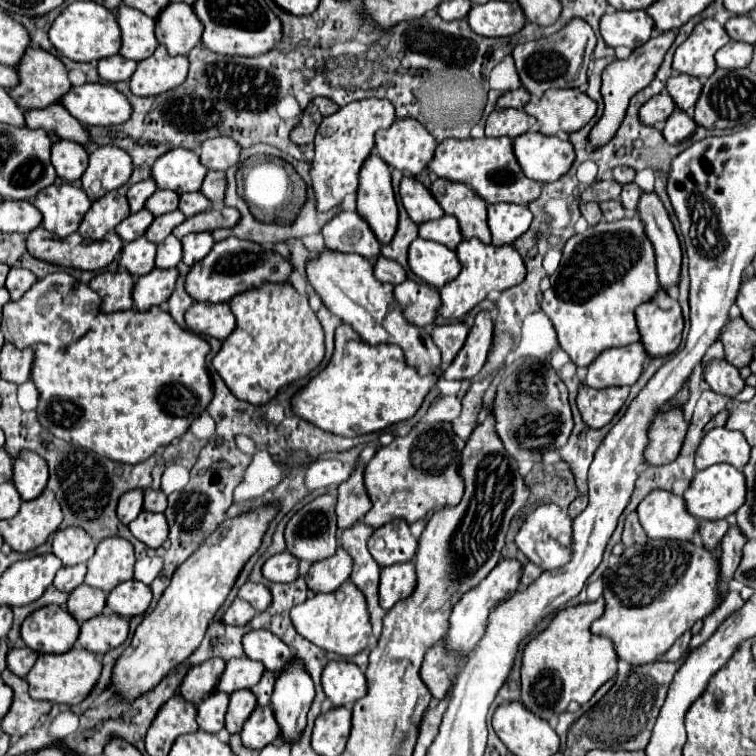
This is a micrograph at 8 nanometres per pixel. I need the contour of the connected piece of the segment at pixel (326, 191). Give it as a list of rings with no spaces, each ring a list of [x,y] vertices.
[[[366,98],[342,106],[336,114],[322,120],[314,146],[316,156],[312,160],[312,182],[320,210],[338,206],[348,192],[356,192],[358,174],[370,152],[374,150],[374,134],[380,128],[390,128],[396,120],[394,104],[384,98]]]

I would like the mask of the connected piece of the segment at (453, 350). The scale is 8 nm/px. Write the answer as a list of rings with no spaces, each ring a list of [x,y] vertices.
[[[454,322],[454,324],[444,324],[444,326],[432,328],[432,340],[442,352],[442,370],[446,370],[452,364],[452,360],[464,346],[468,330],[470,328],[466,322]]]

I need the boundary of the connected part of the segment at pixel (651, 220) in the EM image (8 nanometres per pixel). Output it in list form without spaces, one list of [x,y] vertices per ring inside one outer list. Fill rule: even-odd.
[[[648,192],[640,198],[638,204],[640,218],[644,220],[644,228],[648,238],[656,250],[656,264],[658,264],[658,280],[664,290],[678,286],[680,282],[680,266],[682,266],[682,250],[676,230],[668,218],[666,208],[662,206],[660,198],[654,192]]]

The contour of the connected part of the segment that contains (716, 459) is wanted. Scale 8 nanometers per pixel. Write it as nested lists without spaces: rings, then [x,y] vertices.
[[[712,428],[702,438],[700,446],[696,448],[694,466],[696,470],[704,470],[712,464],[732,464],[734,468],[742,470],[744,464],[750,460],[750,446],[740,432],[732,432],[728,428]]]

